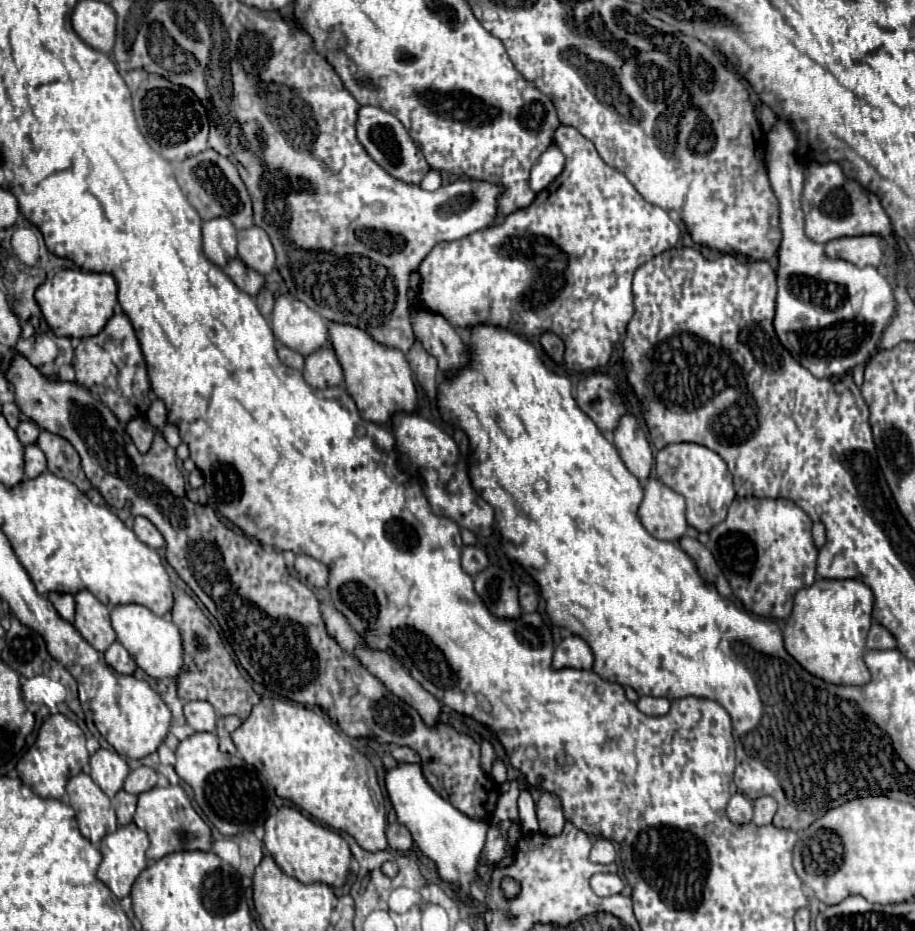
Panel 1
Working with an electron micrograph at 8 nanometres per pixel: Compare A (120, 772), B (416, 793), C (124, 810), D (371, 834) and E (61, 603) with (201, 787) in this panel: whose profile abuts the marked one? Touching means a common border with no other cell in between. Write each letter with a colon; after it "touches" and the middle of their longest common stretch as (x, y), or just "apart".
A: apart
B: apart
C: apart
D: touches (246, 761)
E: apart

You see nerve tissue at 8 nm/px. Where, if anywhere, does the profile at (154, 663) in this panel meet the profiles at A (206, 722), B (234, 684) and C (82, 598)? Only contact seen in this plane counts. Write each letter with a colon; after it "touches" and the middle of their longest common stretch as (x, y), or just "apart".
A: apart
B: touches (182, 644)
C: touches (111, 624)

